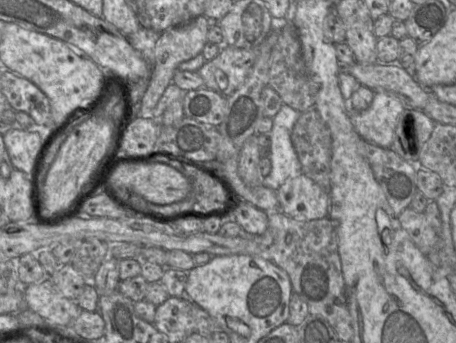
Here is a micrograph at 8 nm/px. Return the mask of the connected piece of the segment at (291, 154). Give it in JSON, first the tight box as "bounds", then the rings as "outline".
{"bounds":[262,104,303,190],"outline":[[[283,104],[279,112],[273,117],[270,131],[271,162],[270,173],[262,180],[262,185],[277,190],[286,181],[302,174],[302,166],[291,141],[292,129],[303,112]]]}

